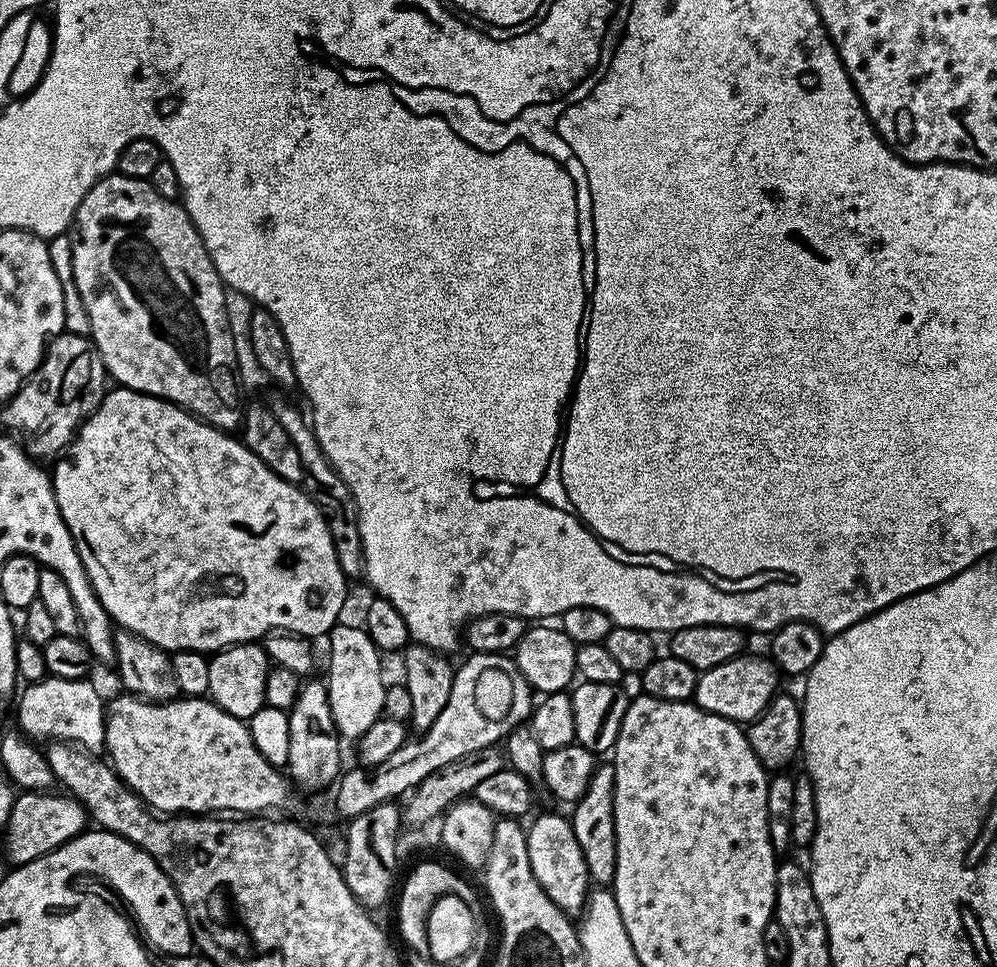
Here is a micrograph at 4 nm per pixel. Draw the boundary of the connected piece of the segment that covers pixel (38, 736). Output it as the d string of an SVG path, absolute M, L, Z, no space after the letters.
M48 676L45 679L39 680L37 684L28 684L25 687L25 692L21 691L18 696L18 704L20 700L20 724L18 724L19 731L24 736L31 738L33 741L41 742L67 742L69 744L78 744L85 752L91 752L93 754L100 754L105 751L104 747L104 718L106 715L106 700L98 694L97 690L94 690L94 686L88 678L82 680L63 680L57 676Z

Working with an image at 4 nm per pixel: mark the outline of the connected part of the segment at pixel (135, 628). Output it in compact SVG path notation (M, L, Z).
M116 386L113 389L113 392L112 389L105 391L99 406L80 425L76 439L66 449L66 455L55 461L56 469L50 472L58 510L74 538L74 546L78 546L78 558L82 558L82 566L86 566L86 574L90 574L94 594L98 594L98 602L106 606L106 614L110 614L113 625L125 632L133 632L169 654L215 654L234 644L263 641L269 634L279 632L303 638L327 637L341 619L340 611L348 596L349 581L342 574L342 566L338 566L338 554L334 554L334 542L330 538L324 515L303 487L286 482L274 474L274 470L267 468L262 458L258 458L244 445L243 439L236 437L235 440L232 437L235 435L199 420L185 408L179 408L157 396L147 396L145 392L133 388Z

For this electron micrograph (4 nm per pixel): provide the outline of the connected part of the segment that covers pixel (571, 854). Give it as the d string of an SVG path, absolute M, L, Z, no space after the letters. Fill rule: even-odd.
M567 815L540 816L532 825L527 825L526 831L530 870L534 870L534 878L538 878L542 890L546 890L548 897L563 912L579 913L588 903L590 881L582 858L582 846L578 846L578 838L574 838L571 819Z

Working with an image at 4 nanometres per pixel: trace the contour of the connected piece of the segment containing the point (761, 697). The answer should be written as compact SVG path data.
M741 654L710 670L700 673L694 702L710 714L718 714L727 720L751 722L762 715L773 696L777 695L776 676L778 669L771 659Z

